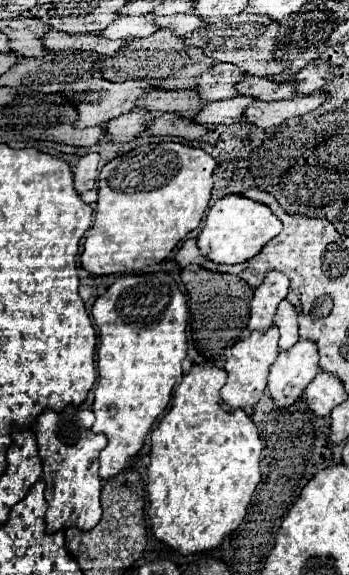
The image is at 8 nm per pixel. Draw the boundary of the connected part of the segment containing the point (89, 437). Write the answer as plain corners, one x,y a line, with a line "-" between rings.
68,406
62,414
46,410
38,416
36,426
38,456
44,466
44,484
46,484
46,532
54,534
68,528
78,528
82,532
92,530
100,516
100,488
102,478
98,476
98,456
106,448
106,436
96,436
92,430
84,430
78,424
78,408

